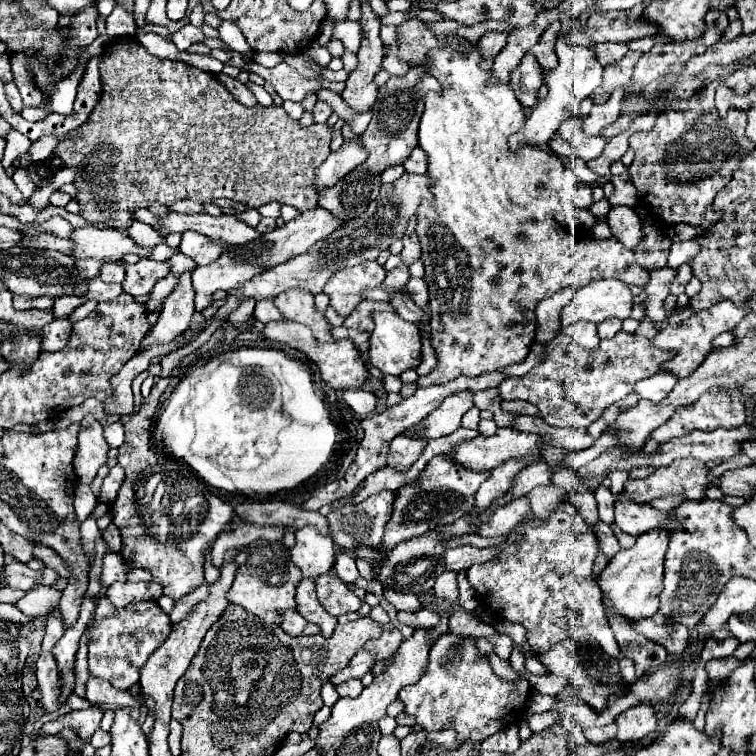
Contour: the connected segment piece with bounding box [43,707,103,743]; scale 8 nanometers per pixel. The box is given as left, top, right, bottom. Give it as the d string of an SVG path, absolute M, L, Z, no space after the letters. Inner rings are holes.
M89 707L85 711L71 711L55 721L49 721L43 725L43 733L45 735L59 735L65 729L71 729L73 733L77 733L77 737L83 743L89 743L91 735L99 729L103 717L103 709L101 707Z

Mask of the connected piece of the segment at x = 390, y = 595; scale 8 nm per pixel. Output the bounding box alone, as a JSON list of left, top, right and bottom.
[385,589,421,611]

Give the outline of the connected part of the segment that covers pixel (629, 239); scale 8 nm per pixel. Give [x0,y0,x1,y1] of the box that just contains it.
[607,205,643,249]

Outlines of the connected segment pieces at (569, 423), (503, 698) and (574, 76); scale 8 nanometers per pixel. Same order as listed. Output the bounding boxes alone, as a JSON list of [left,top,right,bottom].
[[499,331,671,427],[399,633,531,743],[509,21,603,151]]

